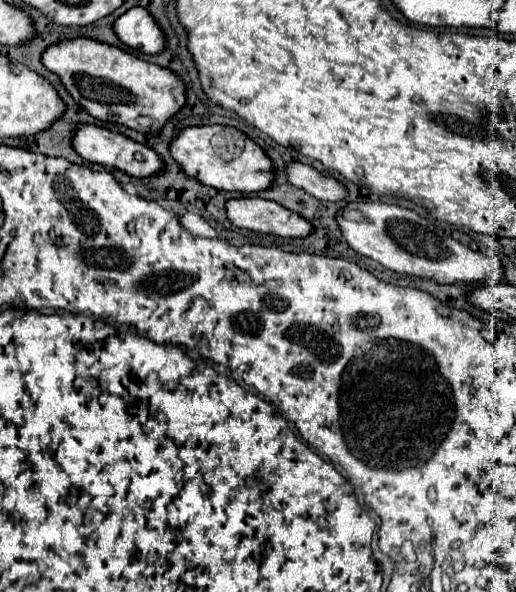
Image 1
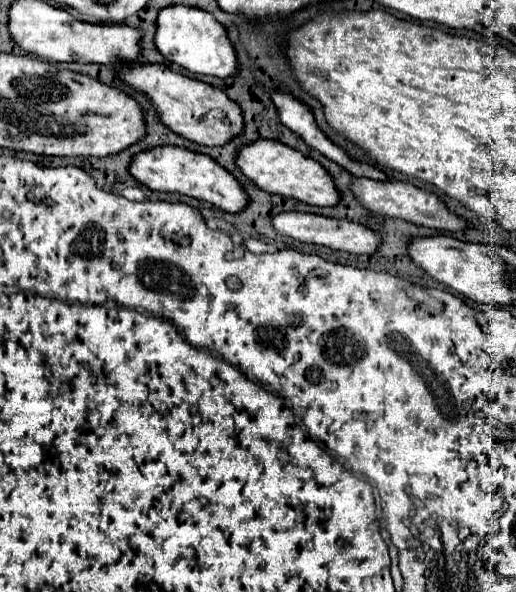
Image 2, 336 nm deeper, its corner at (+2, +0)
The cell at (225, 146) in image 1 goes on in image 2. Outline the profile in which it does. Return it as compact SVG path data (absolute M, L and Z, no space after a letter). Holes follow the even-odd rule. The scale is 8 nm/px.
M255 141L251 145L245 145L239 153L237 167L267 193L295 197L303 203L319 205L319 207L335 207L341 201L339 191L335 187L335 179L325 171L325 167L321 163L317 163L315 159L305 157L303 153L291 149L283 143Z

